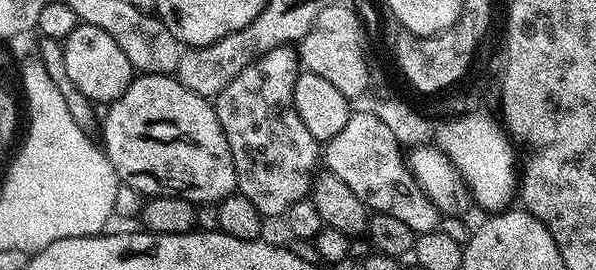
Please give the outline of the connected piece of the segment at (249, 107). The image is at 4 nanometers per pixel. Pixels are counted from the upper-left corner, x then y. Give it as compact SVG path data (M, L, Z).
M289 44L277 46L244 67L212 101L216 119L220 119L220 127L228 139L229 150L232 151L237 190L250 199L262 216L268 219L285 214L288 206L307 196L312 185L310 171L317 157L318 160L320 157L320 143L314 138L312 131L304 127L296 111L294 88L299 72L300 58L297 48Z

